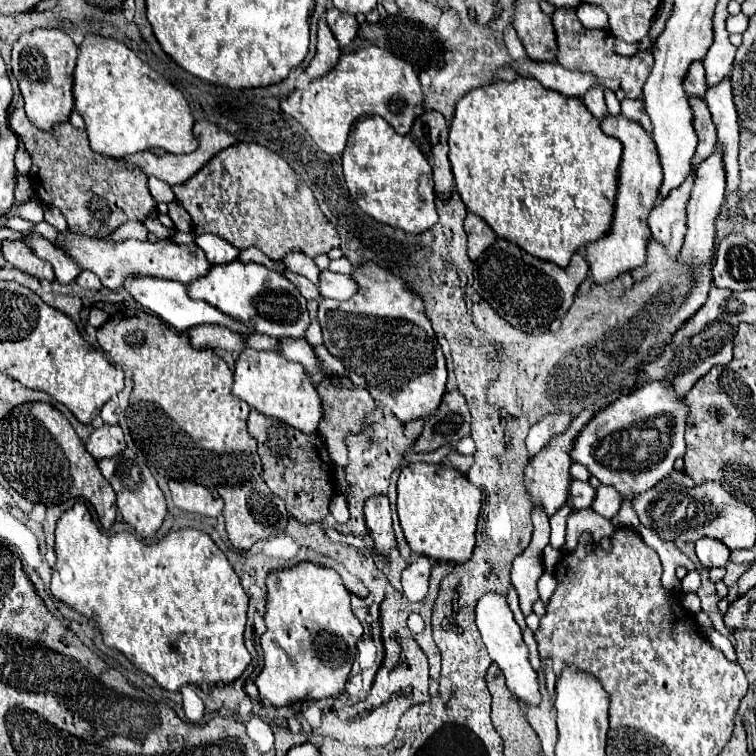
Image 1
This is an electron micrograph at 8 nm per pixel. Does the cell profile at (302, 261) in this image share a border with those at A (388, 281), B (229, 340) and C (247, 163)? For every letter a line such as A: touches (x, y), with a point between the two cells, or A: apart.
A: apart
B: apart
C: touches (297, 250)

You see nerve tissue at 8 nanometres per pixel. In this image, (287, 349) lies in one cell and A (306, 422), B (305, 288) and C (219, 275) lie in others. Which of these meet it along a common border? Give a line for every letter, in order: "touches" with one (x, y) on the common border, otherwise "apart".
A: touches (293, 361)
B: apart
C: touches (291, 338)

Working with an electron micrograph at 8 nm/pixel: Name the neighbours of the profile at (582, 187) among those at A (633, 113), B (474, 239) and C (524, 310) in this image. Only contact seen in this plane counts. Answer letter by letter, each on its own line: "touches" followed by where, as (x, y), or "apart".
A: apart
B: touches (485, 221)
C: touches (536, 255)

